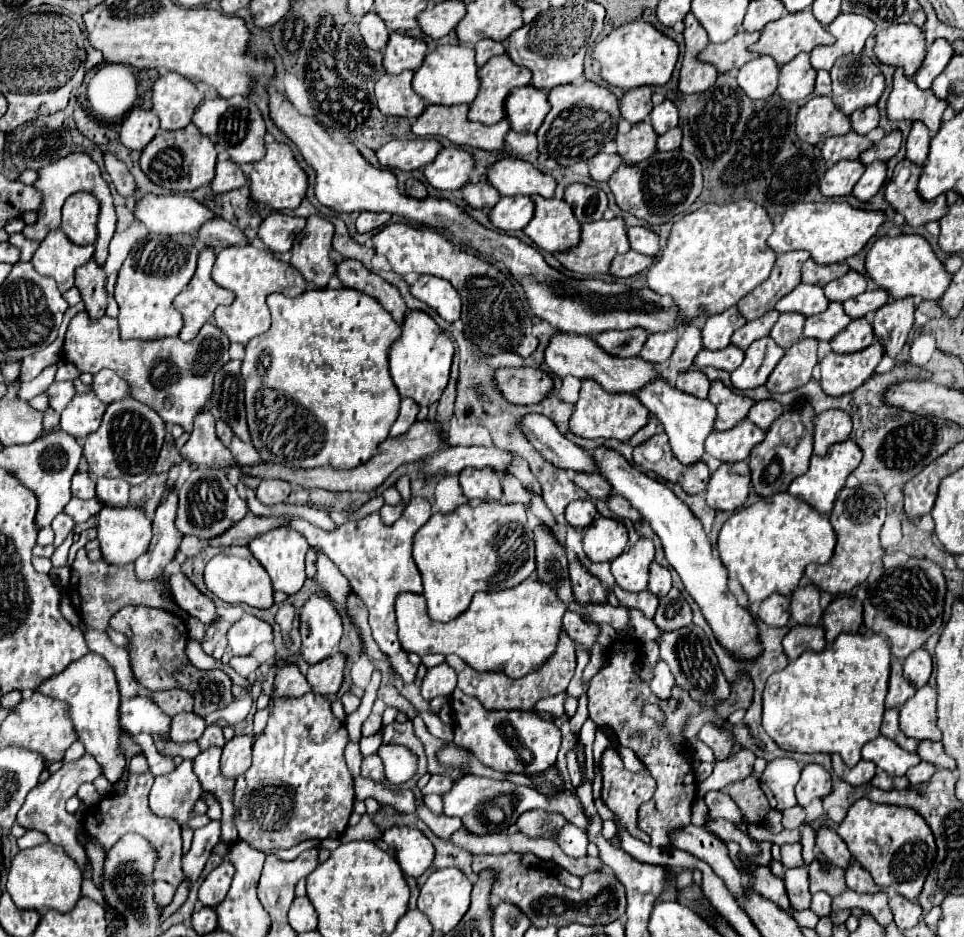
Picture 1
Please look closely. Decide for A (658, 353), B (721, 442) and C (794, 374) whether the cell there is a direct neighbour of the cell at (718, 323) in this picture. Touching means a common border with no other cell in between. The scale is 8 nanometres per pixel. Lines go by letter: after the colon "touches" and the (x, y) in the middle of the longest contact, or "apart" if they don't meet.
A: apart
B: apart
C: apart

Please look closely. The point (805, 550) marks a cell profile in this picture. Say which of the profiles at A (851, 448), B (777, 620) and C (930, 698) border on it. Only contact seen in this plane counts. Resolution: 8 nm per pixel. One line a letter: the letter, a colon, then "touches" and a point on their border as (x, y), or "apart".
A: touches (806, 504)
B: touches (771, 595)
C: apart

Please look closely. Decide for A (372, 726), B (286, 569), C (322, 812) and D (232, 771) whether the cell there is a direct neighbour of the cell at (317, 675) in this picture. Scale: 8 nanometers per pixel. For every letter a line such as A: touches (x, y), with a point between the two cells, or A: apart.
A: apart
B: apart
C: touches (321, 694)
D: apart

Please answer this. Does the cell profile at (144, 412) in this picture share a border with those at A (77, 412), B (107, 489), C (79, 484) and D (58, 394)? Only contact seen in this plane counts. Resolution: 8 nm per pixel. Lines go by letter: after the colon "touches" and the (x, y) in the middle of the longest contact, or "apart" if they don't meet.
A: touches (98, 426)
B: touches (113, 478)
C: touches (89, 473)
D: apart

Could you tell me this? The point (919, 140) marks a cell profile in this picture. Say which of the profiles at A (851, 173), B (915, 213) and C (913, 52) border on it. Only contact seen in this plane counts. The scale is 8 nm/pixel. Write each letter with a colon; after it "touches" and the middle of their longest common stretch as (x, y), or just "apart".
A: apart
B: touches (912, 162)
C: apart

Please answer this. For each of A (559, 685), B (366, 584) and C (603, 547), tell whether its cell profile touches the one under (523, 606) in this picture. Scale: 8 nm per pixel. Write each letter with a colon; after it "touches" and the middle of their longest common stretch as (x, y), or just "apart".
A: touches (504, 672)
B: touches (395, 617)
C: apart

